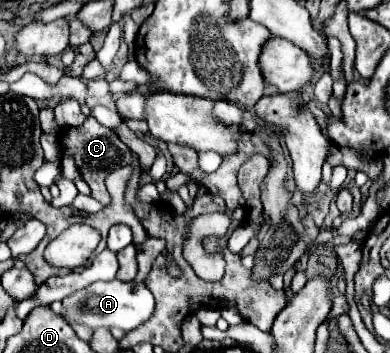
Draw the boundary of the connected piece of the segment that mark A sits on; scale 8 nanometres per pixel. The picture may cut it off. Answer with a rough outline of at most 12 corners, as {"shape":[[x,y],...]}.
{"shape":[[96,281],[62,299],[64,321],[132,331],[154,311],[144,283]]}

